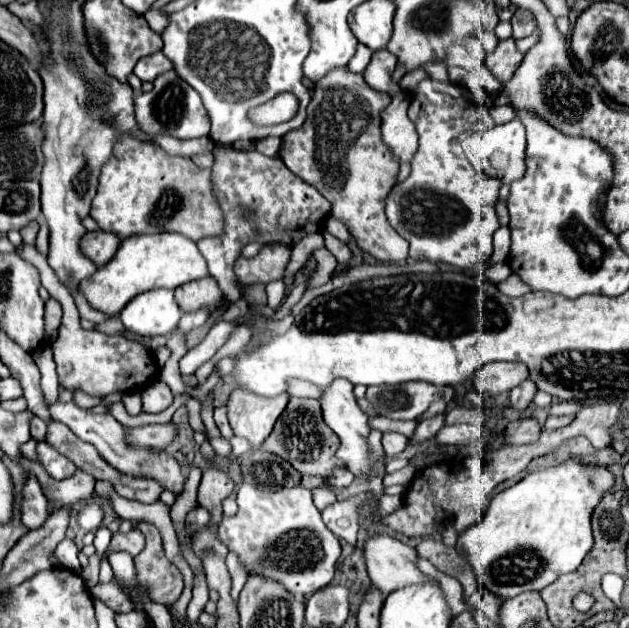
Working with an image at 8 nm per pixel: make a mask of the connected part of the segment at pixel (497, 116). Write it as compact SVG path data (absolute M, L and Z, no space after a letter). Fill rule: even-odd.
M496 105L496 107L490 109L490 115L492 115L492 119L500 125L500 123L512 121L512 119L516 117L516 111L514 111L510 105Z

